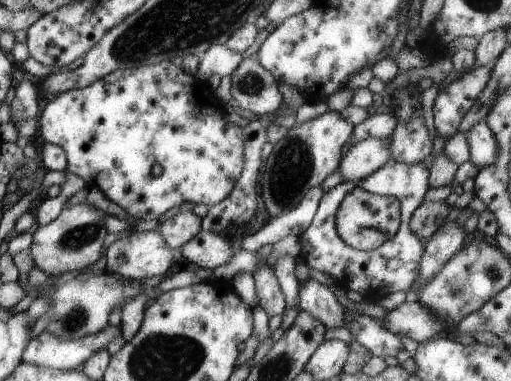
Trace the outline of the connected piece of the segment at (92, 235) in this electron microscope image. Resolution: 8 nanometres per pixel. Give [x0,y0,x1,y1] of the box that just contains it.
[28,204,108,276]

